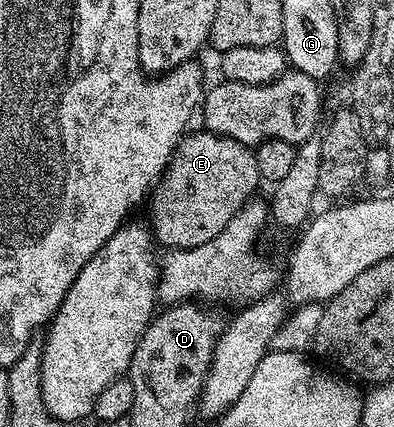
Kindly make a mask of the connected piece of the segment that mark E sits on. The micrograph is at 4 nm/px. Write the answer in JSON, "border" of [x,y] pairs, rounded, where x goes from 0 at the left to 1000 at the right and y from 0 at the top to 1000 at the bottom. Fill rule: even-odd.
{"border":[[[487,304],[457,326],[454,340],[424,386],[424,398],[391,431],[378,457],[378,475],[383,466],[383,513],[378,511],[383,548],[411,576],[416,569],[416,581],[424,583],[449,588],[490,583],[505,574],[520,574],[525,564],[541,564],[581,527],[581,518],[591,518],[591,508],[602,508],[602,499],[650,464],[647,436],[662,429],[647,354],[640,347],[589,326],[574,326],[569,316],[543,316],[530,304],[503,304]]]}

